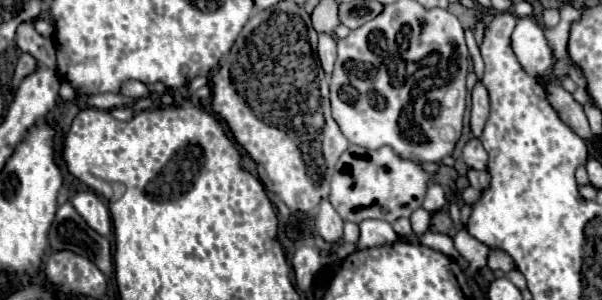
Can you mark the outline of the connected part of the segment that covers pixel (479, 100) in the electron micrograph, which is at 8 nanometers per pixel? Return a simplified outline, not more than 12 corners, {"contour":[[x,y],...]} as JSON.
{"contour":[[477,82],[471,94],[471,132],[481,136],[489,118],[489,96]]}

